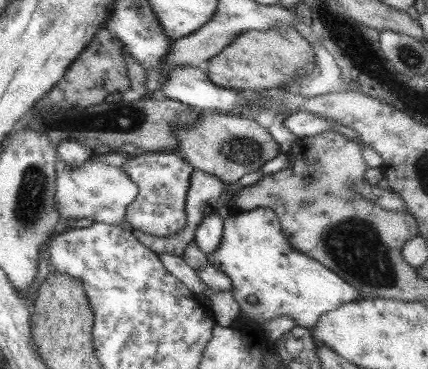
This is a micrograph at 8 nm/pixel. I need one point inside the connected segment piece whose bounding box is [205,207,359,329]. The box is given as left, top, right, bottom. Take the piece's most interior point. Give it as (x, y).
(269, 278)

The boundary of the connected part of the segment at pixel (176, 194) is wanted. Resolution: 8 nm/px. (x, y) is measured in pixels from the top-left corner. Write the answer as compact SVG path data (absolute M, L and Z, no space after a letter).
M137 152L121 166L121 172L136 184L135 198L127 205L125 221L133 229L155 238L171 236L186 223L184 202L193 169L176 152Z

